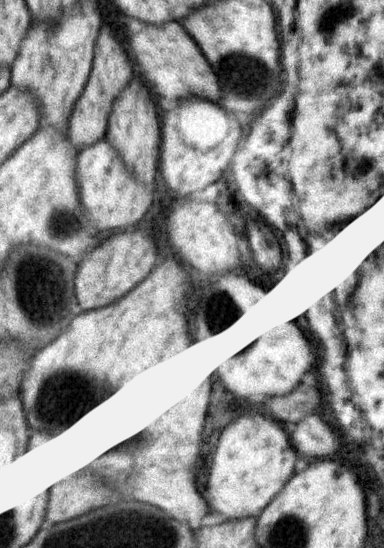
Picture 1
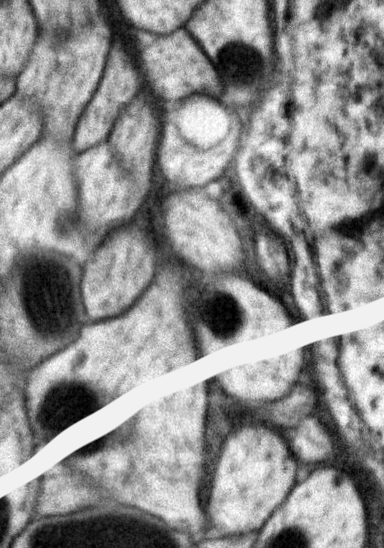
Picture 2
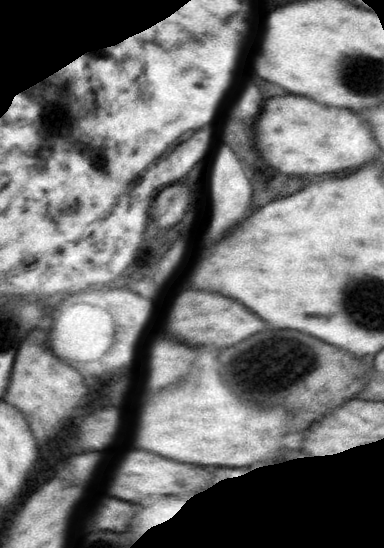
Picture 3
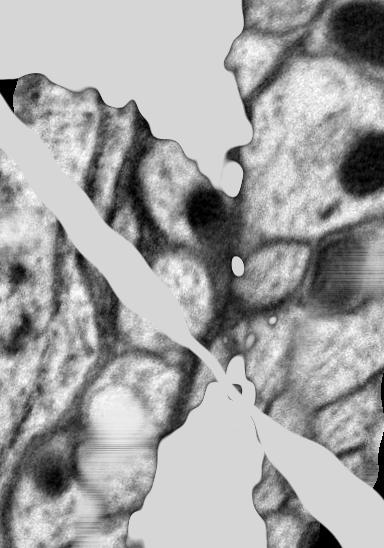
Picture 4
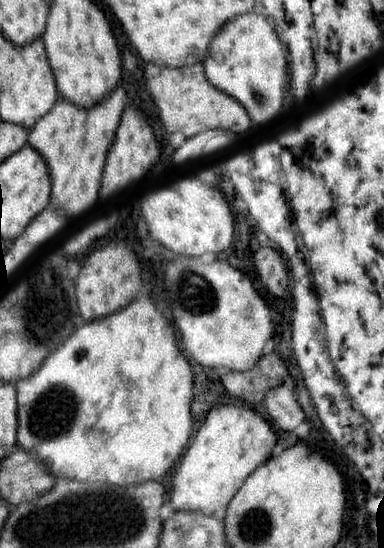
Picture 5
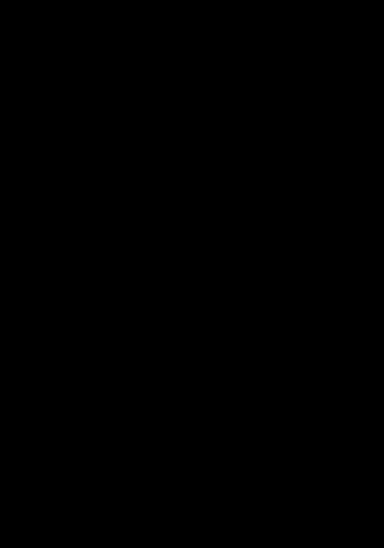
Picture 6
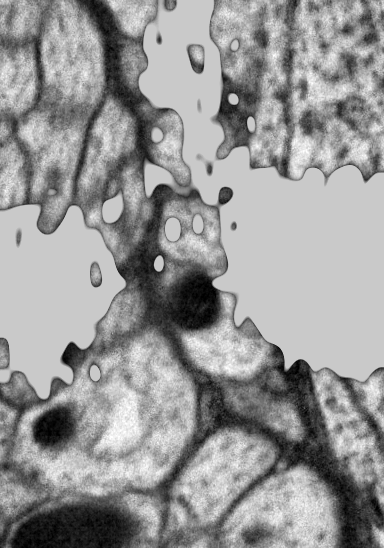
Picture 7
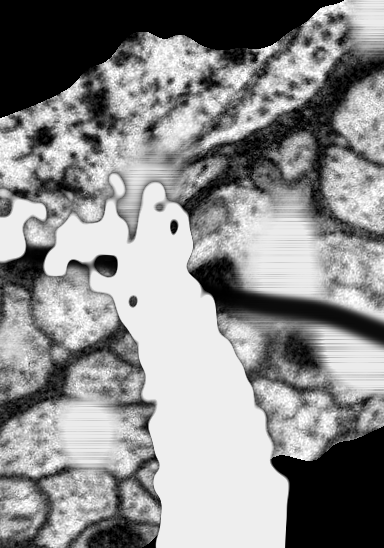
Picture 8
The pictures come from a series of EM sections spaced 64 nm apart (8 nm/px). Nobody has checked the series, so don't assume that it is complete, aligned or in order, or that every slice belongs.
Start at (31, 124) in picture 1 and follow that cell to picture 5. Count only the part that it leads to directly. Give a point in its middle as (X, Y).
(23, 190)

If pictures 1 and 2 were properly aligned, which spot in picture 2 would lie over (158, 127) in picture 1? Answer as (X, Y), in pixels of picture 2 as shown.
(161, 126)

